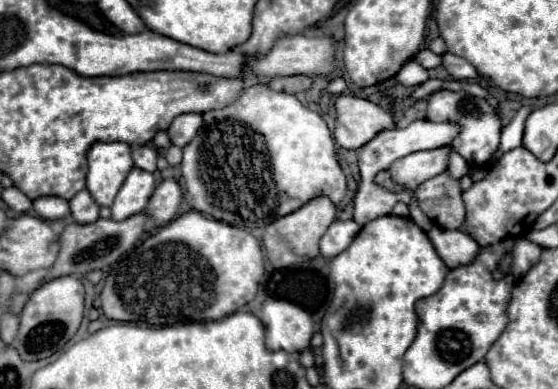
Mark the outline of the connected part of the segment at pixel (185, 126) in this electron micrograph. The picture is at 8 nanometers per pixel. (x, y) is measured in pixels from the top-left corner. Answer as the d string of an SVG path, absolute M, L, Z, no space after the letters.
M198 113L178 115L178 117L170 123L170 127L168 127L168 137L170 137L170 141L172 141L174 145L178 145L178 147L188 145L188 143L194 139L194 135L198 133L200 123L202 123L202 115L198 115Z

